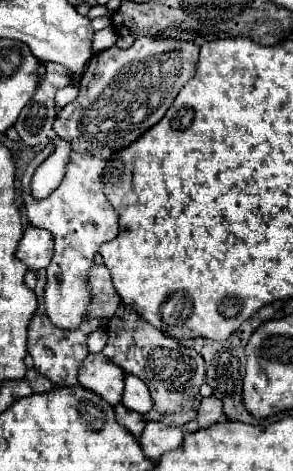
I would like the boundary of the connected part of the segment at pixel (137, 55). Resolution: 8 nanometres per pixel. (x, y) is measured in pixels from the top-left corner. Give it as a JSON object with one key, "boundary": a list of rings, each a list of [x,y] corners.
{"boundary":[[[137,38],[127,50],[113,46],[97,52],[83,72],[79,96],[63,106],[53,122],[57,136],[71,144],[63,182],[45,200],[33,200],[29,192],[31,176],[35,168],[53,154],[53,144],[47,144],[25,168],[21,178],[21,198],[29,224],[49,230],[55,242],[45,286],[47,316],[55,326],[77,328],[83,322],[91,300],[85,278],[87,270],[93,266],[93,256],[99,252],[99,246],[119,234],[119,216],[101,184],[107,160],[111,160],[115,152],[133,144],[165,116],[183,84],[195,76],[197,56],[199,46],[195,44],[157,38]]]}

